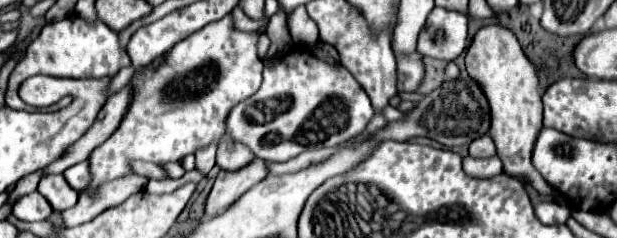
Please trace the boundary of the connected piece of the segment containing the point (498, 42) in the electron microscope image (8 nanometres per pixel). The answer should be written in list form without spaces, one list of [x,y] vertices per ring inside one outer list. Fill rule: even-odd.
[[[487,25],[477,31],[467,57],[465,57],[467,73],[477,85],[483,89],[489,109],[491,109],[491,137],[497,145],[497,155],[503,161],[503,171],[517,177],[523,175],[539,193],[551,195],[551,185],[537,173],[531,165],[531,149],[537,133],[541,131],[543,121],[543,105],[539,93],[539,81],[533,65],[525,57],[517,37],[499,25]]]

